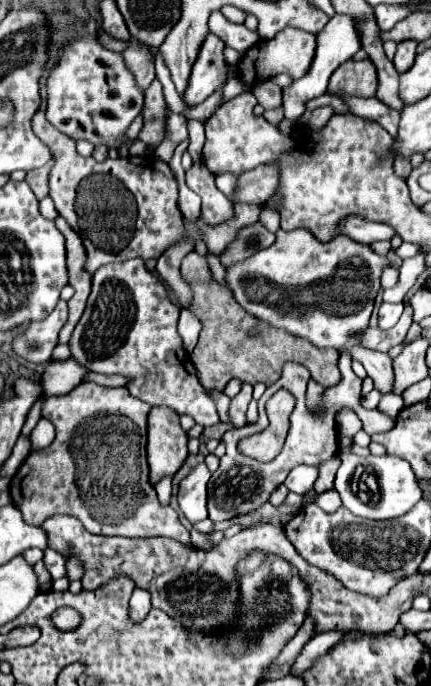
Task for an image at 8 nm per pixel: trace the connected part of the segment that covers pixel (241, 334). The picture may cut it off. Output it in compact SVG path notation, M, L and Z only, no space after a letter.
M189 252L183 258L181 276L183 280L187 280L187 284L193 290L193 306L189 310L203 324L199 342L191 352L191 360L197 370L199 382L207 390L223 390L231 378L239 378L249 384L263 382L269 386L277 382L277 378L281 376L281 368L287 362L303 364L311 372L311 378L325 388L341 380L337 370L337 360L339 360L337 350L315 348L307 340L291 336L289 332L283 332L283 330L275 330L255 320L247 312L243 312L243 308L233 300L233 296L213 280L207 260L201 258L197 252Z

